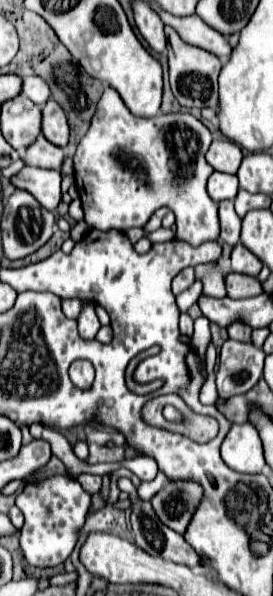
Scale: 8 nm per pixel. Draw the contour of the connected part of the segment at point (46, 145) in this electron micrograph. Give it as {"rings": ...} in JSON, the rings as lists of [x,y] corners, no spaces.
{"rings":[[[39,137],[39,139],[27,149],[25,161],[27,161],[27,165],[33,165],[33,167],[57,169],[57,171],[61,171],[65,157],[67,157],[67,155],[63,153],[61,147],[55,147],[55,145],[49,143],[45,137]]]}

